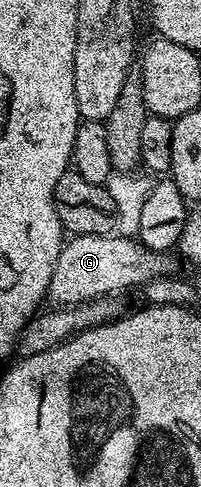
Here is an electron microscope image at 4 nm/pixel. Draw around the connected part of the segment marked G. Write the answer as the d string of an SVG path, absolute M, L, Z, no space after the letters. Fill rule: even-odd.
M121 234L73 235L59 252L50 276L47 299L56 306L76 305L92 298L114 294L122 288L141 287L151 278L171 275L171 253L152 251L135 237Z

